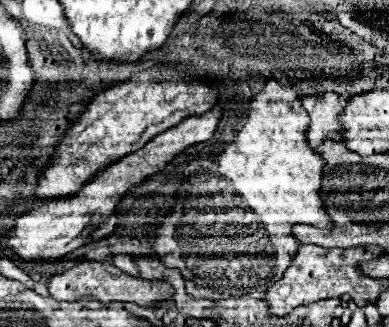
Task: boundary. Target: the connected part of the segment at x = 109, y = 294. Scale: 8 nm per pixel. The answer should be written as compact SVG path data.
M82 260L68 272L52 276L48 282L48 290L52 298L66 300L66 302L78 302L78 300L90 298L102 304L132 302L144 308L154 308L158 302L172 302L172 296L174 296L174 288L170 288L166 282L156 282L156 280L148 282L142 278L132 278L110 262L92 262L92 260Z

